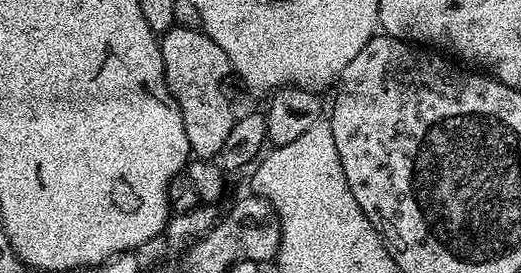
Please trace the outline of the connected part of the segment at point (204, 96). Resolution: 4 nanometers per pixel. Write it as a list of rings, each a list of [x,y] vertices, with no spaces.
[[[177,23],[160,38],[164,82],[172,92],[172,98],[182,111],[182,127],[186,127],[186,139],[191,156],[196,159],[214,159],[222,151],[222,142],[230,135],[234,120],[232,105],[224,94],[220,80],[229,76],[230,66],[226,51],[204,34],[203,29]]]

